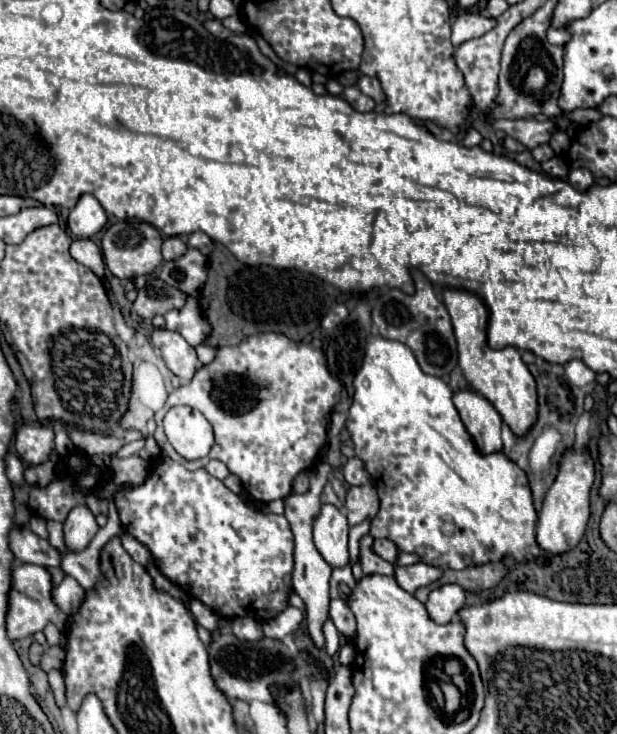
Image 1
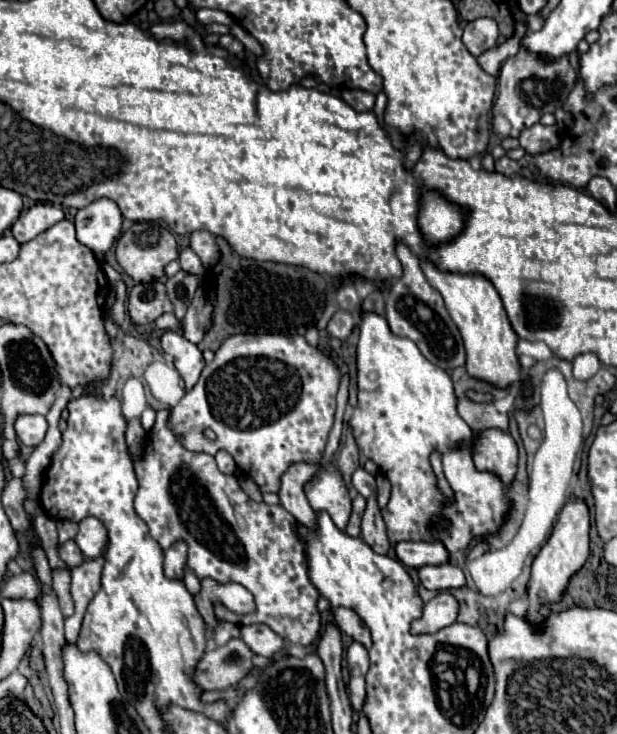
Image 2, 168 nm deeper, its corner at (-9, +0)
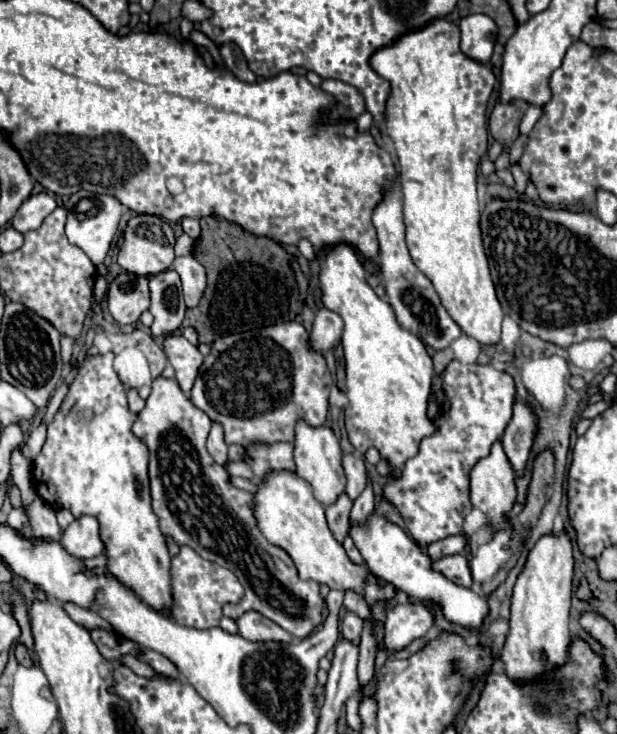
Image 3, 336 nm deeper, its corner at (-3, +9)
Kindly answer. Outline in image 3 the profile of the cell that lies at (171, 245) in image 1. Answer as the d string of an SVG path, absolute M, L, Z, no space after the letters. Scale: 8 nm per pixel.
M194 255L176 257L172 263L172 269L180 273L186 307L196 307L206 289L206 273L202 263Z

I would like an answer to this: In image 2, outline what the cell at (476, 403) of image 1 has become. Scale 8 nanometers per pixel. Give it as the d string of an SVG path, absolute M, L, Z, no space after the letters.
M496 428L484 430L474 452L474 464L480 472L492 472L500 482L510 488L516 476L518 448L510 434L504 434Z

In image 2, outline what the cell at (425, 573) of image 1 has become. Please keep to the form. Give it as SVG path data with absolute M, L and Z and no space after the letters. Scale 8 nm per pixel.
M442 564L442 566L426 566L418 570L420 582L428 590L454 590L466 586L466 578L460 566Z

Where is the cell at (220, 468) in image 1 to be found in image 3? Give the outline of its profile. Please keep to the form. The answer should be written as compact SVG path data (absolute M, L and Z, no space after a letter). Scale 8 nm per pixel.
M212 423L212 431L208 435L208 453L218 465L226 465L226 455L228 455L228 445L224 443L224 431L220 423Z

